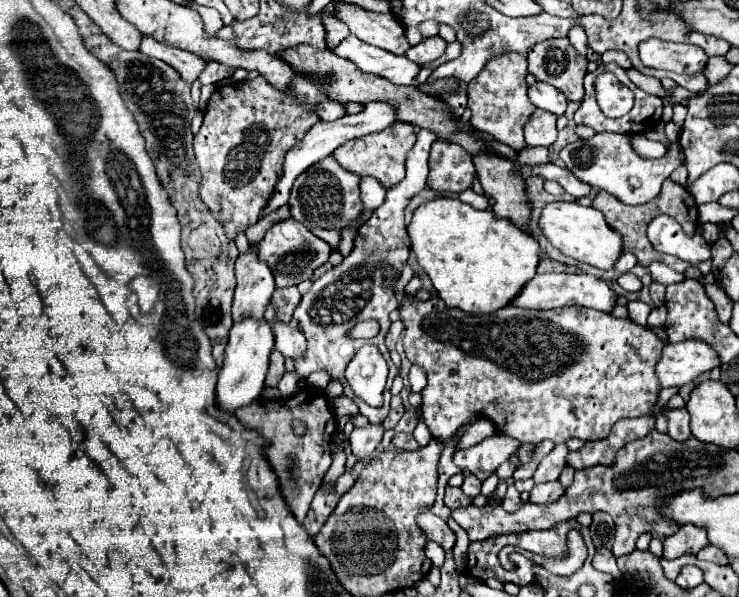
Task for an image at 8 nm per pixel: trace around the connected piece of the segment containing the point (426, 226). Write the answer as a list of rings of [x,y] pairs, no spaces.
[[[436,198],[416,208],[408,226],[408,236],[410,248],[416,252],[420,266],[428,272],[438,296],[446,302],[446,306],[460,308],[468,314],[492,314],[512,304],[512,300],[520,294],[520,288],[536,276],[540,262],[540,246],[530,234],[518,230],[508,220],[494,218],[490,210],[476,210],[458,198]]]

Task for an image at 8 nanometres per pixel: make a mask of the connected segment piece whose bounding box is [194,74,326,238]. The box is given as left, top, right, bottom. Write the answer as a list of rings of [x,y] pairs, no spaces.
[[[300,74],[294,78],[290,94],[272,88],[262,76],[244,82],[228,82],[214,90],[206,106],[202,128],[194,136],[194,152],[202,170],[200,196],[204,204],[212,210],[214,218],[222,222],[228,238],[236,238],[240,230],[246,230],[248,226],[258,222],[260,212],[264,210],[272,194],[276,178],[282,172],[286,152],[296,146],[304,138],[304,134],[318,122],[318,116],[312,114],[312,106],[322,98],[326,98],[324,86],[312,84],[306,76]]]

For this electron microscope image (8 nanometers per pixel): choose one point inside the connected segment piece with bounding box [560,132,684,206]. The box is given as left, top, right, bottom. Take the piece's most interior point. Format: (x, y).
(607, 161)

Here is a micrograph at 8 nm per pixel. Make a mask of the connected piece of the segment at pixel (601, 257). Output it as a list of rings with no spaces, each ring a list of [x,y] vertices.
[[[552,202],[542,210],[540,228],[546,238],[566,256],[576,258],[578,262],[586,262],[590,266],[602,270],[614,270],[620,254],[622,254],[622,236],[614,228],[610,228],[604,220],[604,214],[590,206],[580,206],[576,202]]]

